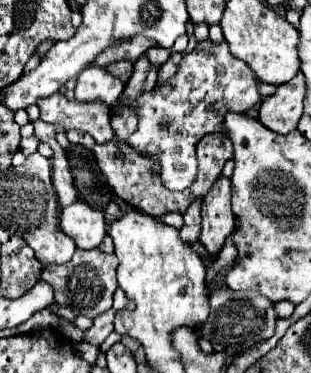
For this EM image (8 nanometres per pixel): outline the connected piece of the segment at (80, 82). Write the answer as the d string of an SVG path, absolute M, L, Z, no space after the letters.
M90 66L80 72L74 88L74 96L80 102L104 102L112 106L122 94L122 82L114 76L110 76L104 68Z

